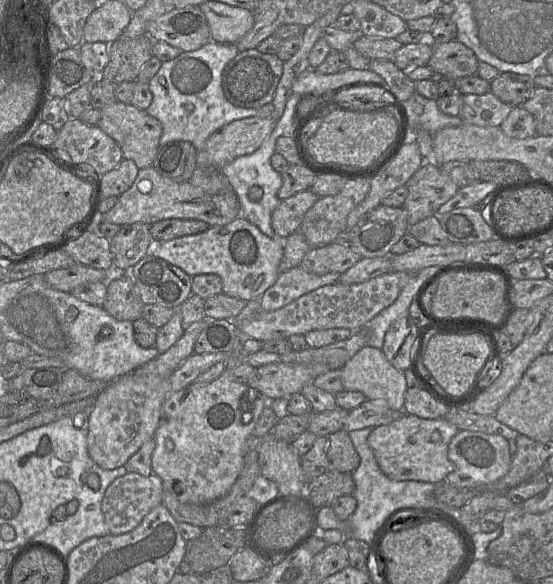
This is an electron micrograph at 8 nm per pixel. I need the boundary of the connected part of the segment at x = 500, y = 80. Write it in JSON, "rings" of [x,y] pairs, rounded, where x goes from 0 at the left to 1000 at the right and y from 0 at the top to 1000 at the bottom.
{"rings":[[[928,123],[904,125],[886,142],[886,158],[926,185],[944,182],[969,151],[964,132]]]}

